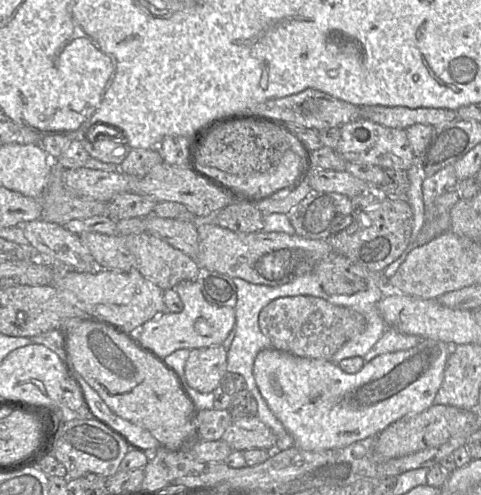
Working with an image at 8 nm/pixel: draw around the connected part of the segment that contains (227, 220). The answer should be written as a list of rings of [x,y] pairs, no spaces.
[[[234,201],[218,213],[216,224],[236,233],[253,233],[263,230],[264,216],[255,203]]]

